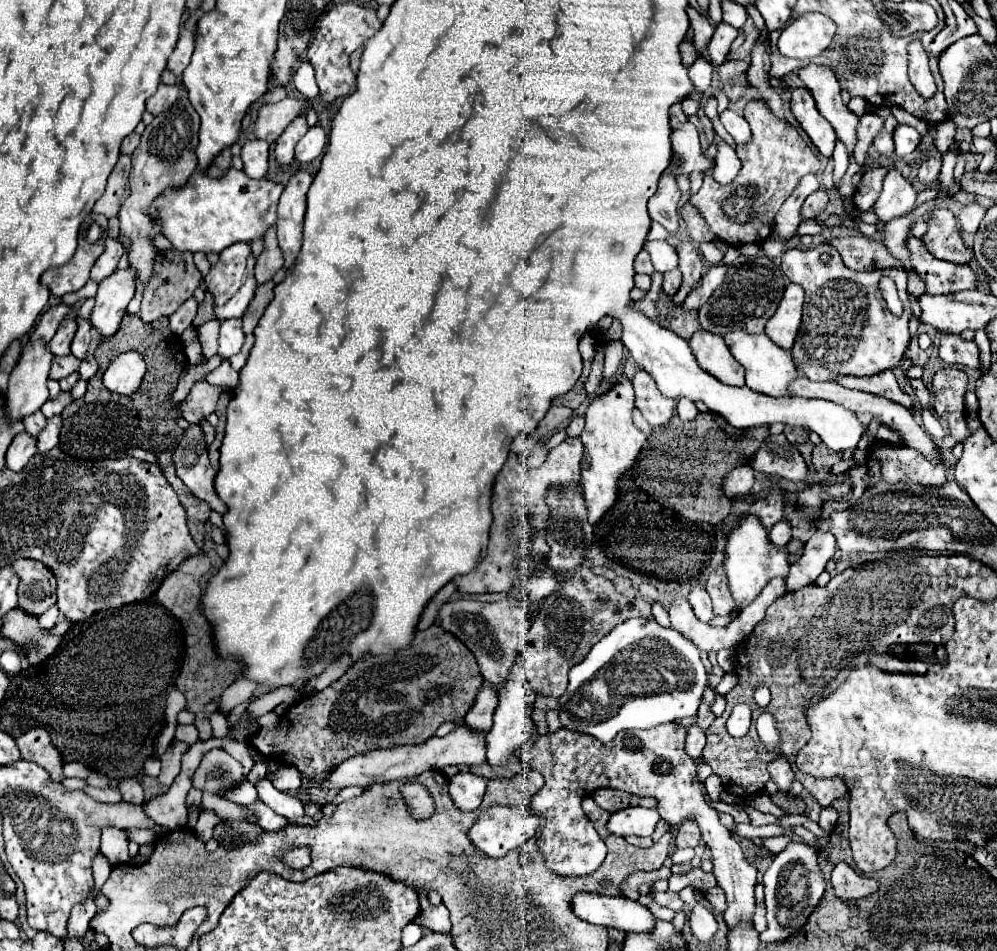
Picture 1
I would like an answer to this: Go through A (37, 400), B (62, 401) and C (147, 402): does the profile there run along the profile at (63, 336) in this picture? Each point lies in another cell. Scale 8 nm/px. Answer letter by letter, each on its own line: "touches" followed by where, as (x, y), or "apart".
A: touches (50, 351)
B: apart
C: apart

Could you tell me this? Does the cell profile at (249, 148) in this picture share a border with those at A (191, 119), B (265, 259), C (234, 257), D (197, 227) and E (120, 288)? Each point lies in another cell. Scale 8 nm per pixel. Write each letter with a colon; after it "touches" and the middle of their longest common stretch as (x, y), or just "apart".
A: apart
B: apart
C: apart
D: touches (252, 177)
E: apart

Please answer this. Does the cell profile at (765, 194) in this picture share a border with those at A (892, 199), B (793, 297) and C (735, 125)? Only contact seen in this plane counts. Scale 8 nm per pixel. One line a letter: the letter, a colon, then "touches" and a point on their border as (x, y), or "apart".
A: apart
B: apart
C: touches (750, 131)

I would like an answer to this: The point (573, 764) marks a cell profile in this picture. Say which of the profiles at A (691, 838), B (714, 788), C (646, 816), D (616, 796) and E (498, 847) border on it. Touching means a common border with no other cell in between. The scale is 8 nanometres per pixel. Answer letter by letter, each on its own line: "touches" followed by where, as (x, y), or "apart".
A: touches (696, 824)
B: touches (706, 791)
C: touches (657, 813)
D: touches (627, 792)
E: touches (538, 815)

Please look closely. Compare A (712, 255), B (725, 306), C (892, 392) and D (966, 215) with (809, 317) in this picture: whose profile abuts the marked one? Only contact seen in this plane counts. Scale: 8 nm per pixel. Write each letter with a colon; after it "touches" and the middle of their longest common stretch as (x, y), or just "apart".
A: apart
B: touches (780, 266)
C: touches (864, 376)
D: apart

